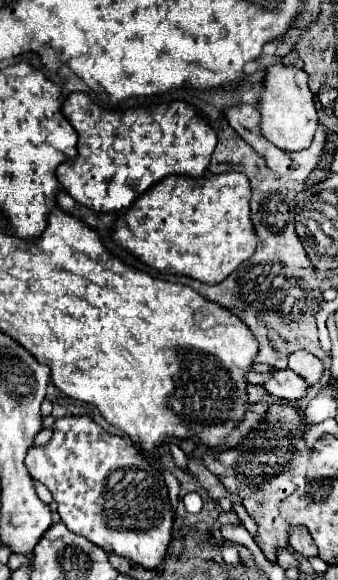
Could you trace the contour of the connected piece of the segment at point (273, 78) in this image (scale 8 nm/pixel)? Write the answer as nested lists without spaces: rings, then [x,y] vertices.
[[[275,64],[265,70],[265,90],[259,102],[261,112],[261,132],[277,148],[297,152],[309,148],[313,134],[319,126],[319,114],[315,108],[315,96],[309,90],[307,74],[295,66]]]

